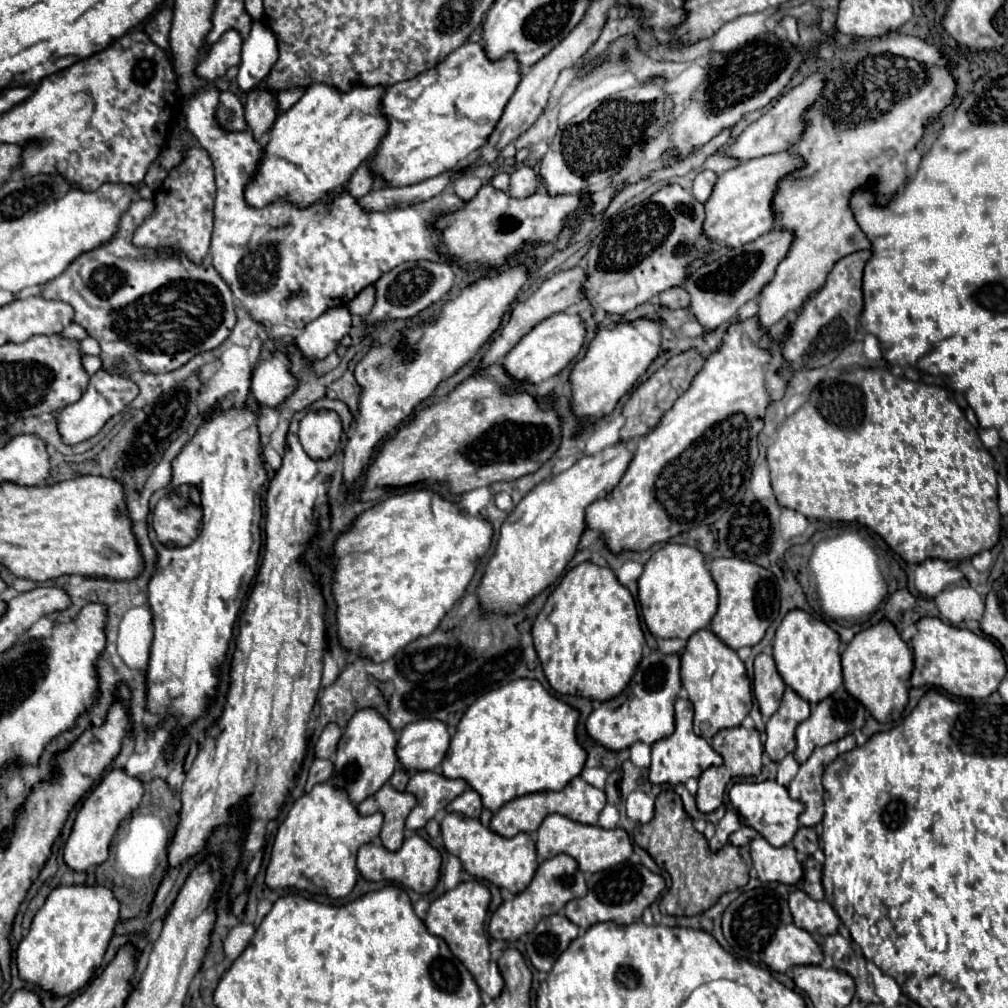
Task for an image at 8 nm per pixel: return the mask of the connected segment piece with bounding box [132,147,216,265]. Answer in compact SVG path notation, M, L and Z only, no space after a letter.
M188 147L180 167L174 167L162 185L154 191L154 211L134 231L132 243L136 247L170 247L182 251L192 263L200 265L208 256L212 223L214 223L214 167L210 155L202 147Z

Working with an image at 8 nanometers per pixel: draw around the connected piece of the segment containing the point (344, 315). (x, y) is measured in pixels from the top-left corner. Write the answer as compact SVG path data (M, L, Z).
M334 307L328 309L324 315L314 319L304 327L304 333L296 337L298 347L302 353L312 359L322 359L330 351L334 351L344 335L348 335L352 325L352 315L348 307Z

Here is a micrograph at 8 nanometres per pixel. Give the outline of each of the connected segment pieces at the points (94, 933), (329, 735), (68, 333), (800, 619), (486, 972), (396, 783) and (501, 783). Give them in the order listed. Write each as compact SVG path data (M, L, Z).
M100 885L56 887L36 913L28 935L16 949L16 965L22 981L38 985L52 997L66 997L82 989L100 967L114 927L118 923L118 901Z
M328 723L328 727L322 731L316 747L314 747L314 755L318 759L334 759L336 755L336 745L338 745L338 739L340 739L342 731L336 723Z
M70 323L68 327L64 327L62 329L62 333L60 333L62 337L66 337L66 339L72 339L72 341L82 341L84 337L86 337L86 331L80 327L80 325L76 325L76 323Z
M802 609L788 611L774 635L774 663L782 681L794 689L810 705L824 701L842 685L842 667L840 667L840 639L824 621L814 619Z
M464 881L456 889L446 891L442 897L438 897L424 919L428 931L432 935L442 937L450 951L468 967L472 977L476 979L476 985L488 995L488 997L498 997L504 987L504 980L495 961L491 959L490 947L488 947L488 935L484 931L484 921L488 915L488 905L490 905L490 891L486 885L478 881Z
M396 767L394 775L390 779L390 785L396 787L396 791L404 791L406 789L406 783L408 783L408 773L402 767Z
M516 679L500 689L488 691L468 707L462 715L450 749L442 761L442 775L446 779L464 779L480 797L486 809L496 813L504 803L538 791L560 791L570 779L580 775L586 763L586 751L576 741L578 711L550 695L536 679Z

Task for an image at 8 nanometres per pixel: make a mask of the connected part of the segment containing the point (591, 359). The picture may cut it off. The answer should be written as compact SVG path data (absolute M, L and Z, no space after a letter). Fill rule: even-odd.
M638 319L634 323L610 323L602 325L588 345L584 357L576 361L576 365L570 371L570 409L580 421L598 419L604 415L610 415L620 401L622 395L626 395L640 375L646 373L648 365L658 357L660 353L660 341L662 341L662 323Z

